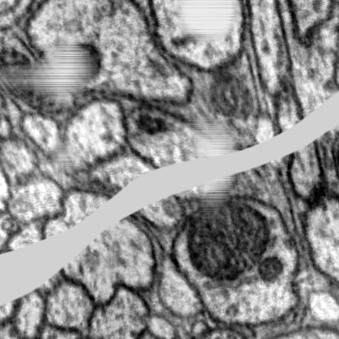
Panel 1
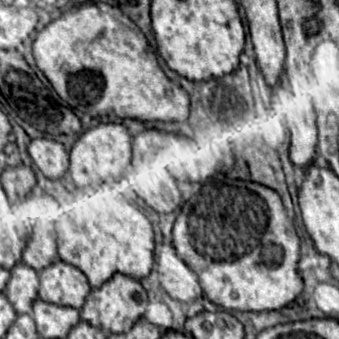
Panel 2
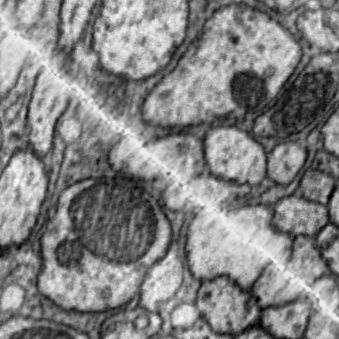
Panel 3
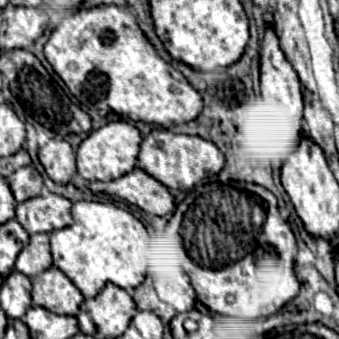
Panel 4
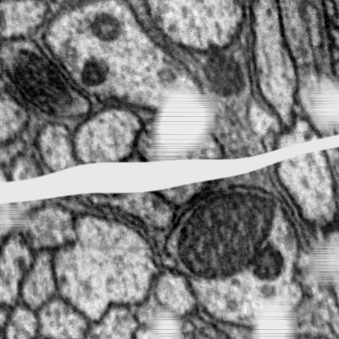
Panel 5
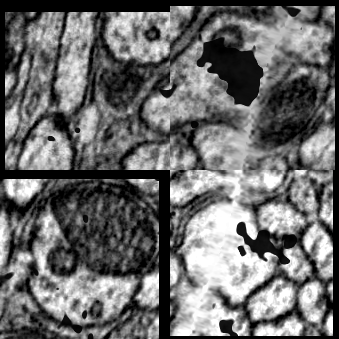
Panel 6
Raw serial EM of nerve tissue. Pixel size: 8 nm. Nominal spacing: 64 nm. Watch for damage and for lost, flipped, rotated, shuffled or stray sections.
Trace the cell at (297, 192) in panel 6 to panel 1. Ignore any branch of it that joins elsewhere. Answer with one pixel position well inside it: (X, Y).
(15, 158)

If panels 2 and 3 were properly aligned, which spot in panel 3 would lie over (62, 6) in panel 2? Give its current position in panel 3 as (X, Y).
(272, 7)

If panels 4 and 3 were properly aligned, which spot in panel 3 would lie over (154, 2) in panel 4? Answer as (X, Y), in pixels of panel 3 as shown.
(188, 6)

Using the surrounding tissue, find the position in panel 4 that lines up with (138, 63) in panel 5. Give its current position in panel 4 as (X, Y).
(140, 76)

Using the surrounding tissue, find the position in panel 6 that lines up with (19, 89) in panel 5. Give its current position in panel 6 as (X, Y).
(310, 118)

